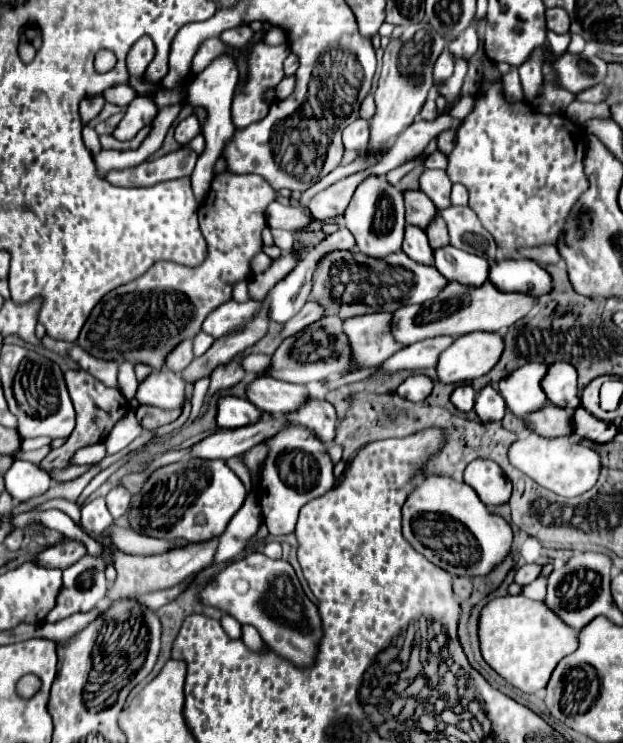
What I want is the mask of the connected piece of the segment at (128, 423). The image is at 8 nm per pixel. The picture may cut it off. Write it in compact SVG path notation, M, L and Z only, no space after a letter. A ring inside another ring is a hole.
M130 411L128 415L124 415L124 417L114 425L114 429L110 431L110 435L104 439L104 443L106 443L106 453L108 453L108 455L114 455L114 453L122 451L122 449L128 447L140 433L142 433L142 425L136 421L134 411Z

